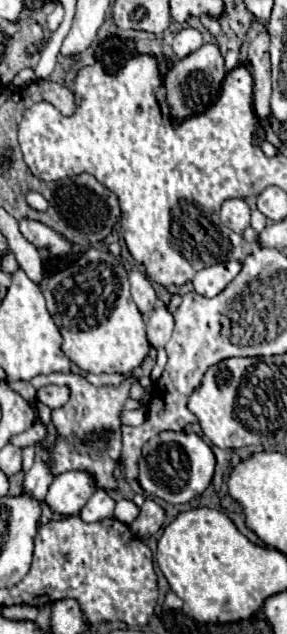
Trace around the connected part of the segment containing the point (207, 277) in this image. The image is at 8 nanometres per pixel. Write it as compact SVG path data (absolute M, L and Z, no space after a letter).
M237 260L231 262L221 262L209 268L203 268L201 272L197 272L197 276L193 278L193 286L195 292L201 296L217 296L241 270L241 264Z

